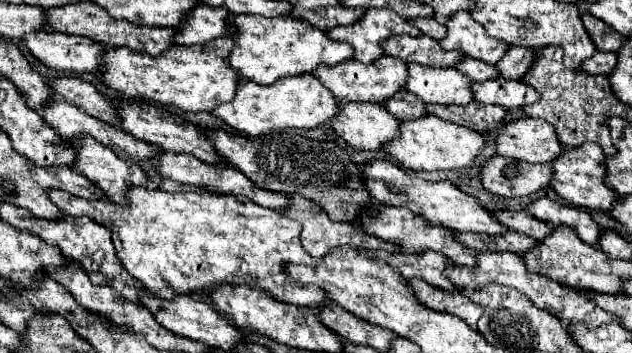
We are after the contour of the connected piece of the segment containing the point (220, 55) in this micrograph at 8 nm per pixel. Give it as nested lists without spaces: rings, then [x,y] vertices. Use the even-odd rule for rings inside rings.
[[[218,38],[202,46],[172,46],[168,54],[152,58],[128,48],[110,48],[102,62],[102,82],[128,96],[142,96],[156,104],[176,106],[184,112],[214,112],[220,104],[232,102],[240,84],[240,72],[228,64],[232,38]]]

